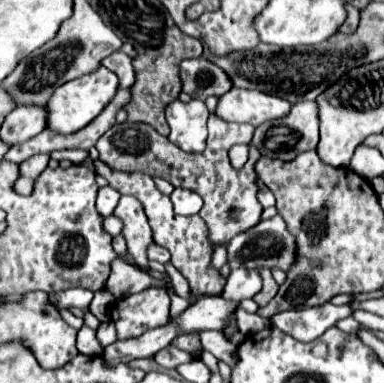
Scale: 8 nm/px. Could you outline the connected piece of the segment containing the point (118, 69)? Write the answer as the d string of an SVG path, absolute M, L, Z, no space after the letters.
M114 52L110 54L108 58L102 60L102 66L112 70L118 80L120 80L120 86L118 90L124 90L124 88L130 88L134 84L134 68L132 68L132 58L122 54L122 52Z

